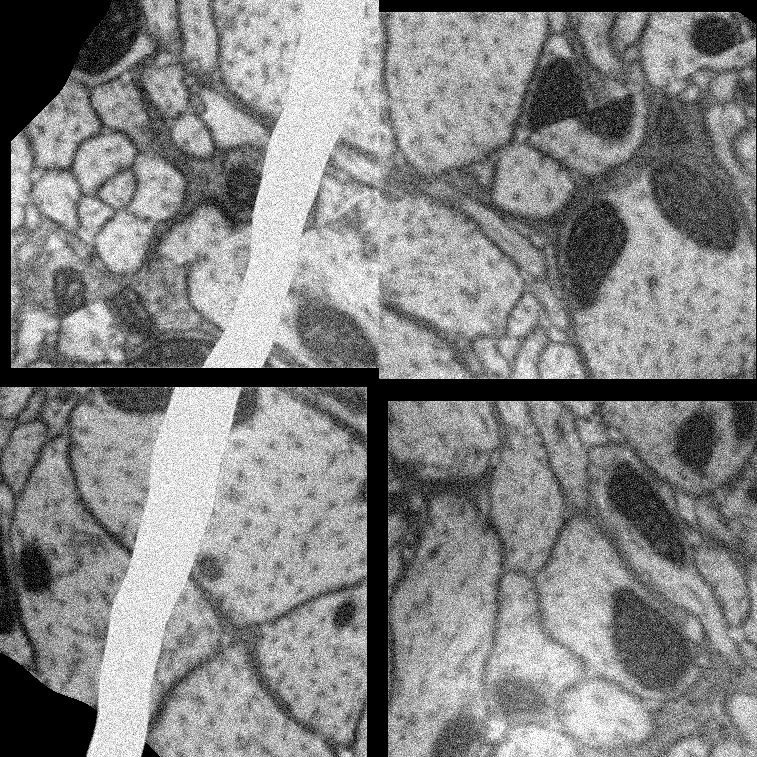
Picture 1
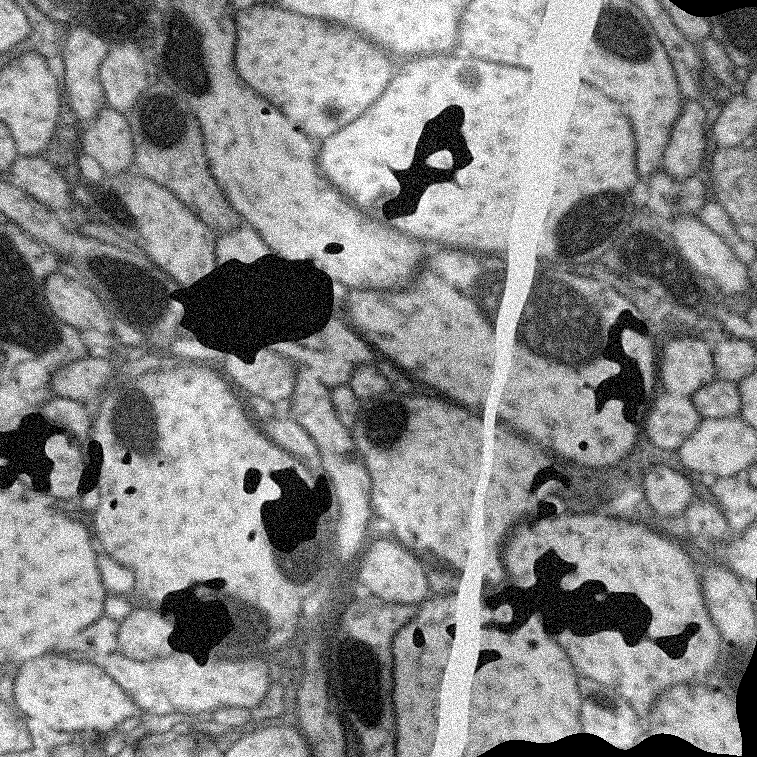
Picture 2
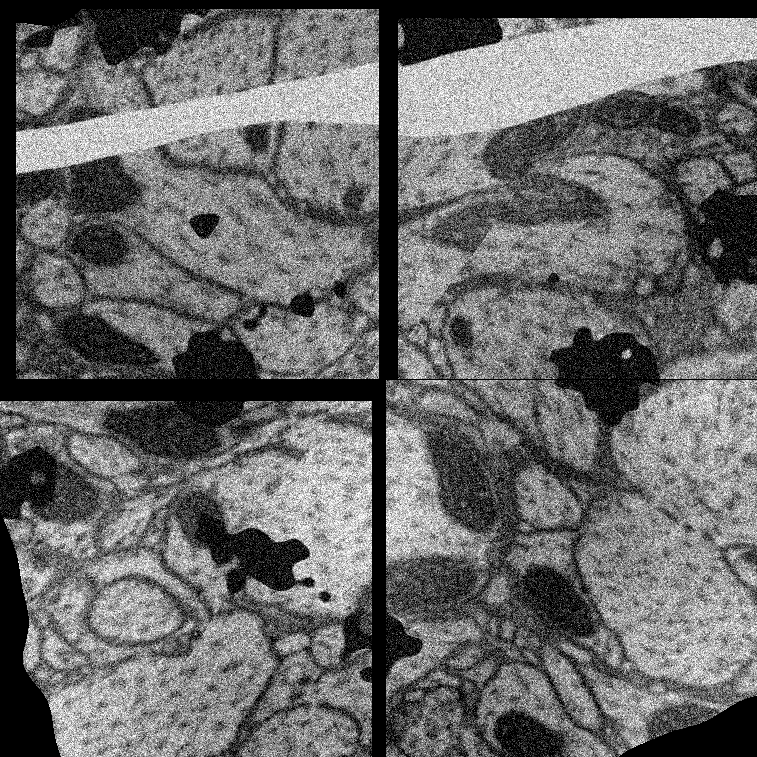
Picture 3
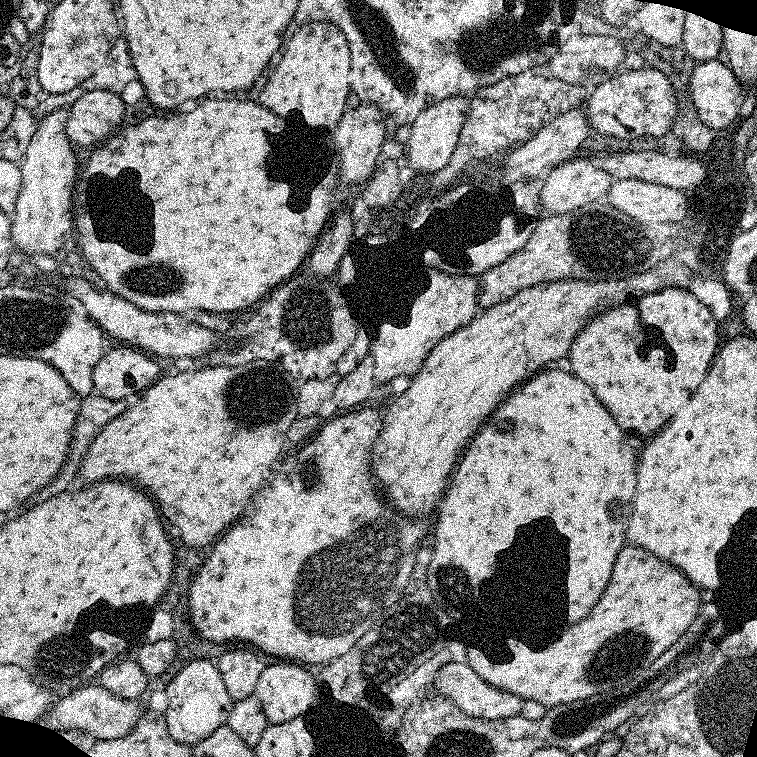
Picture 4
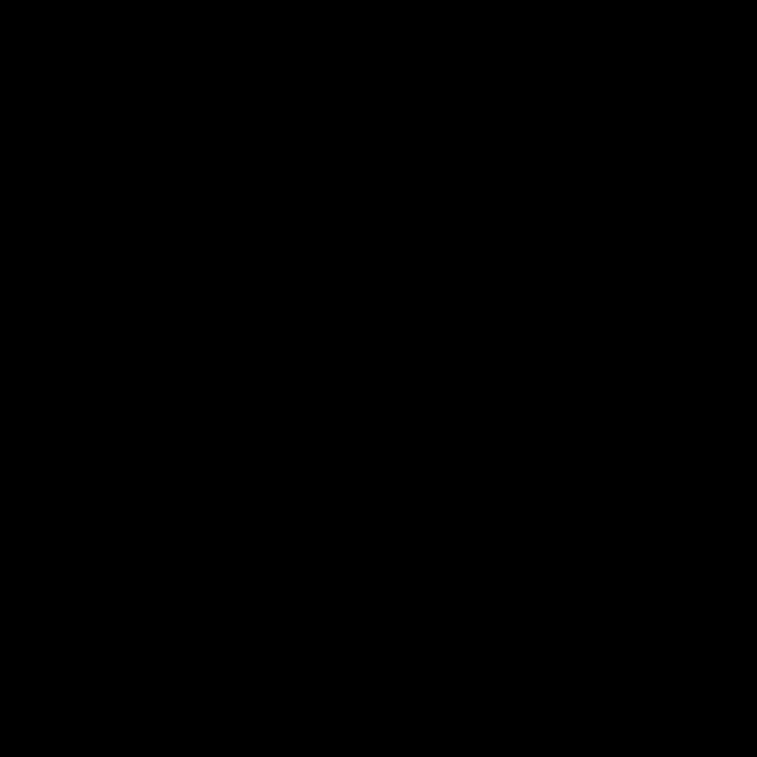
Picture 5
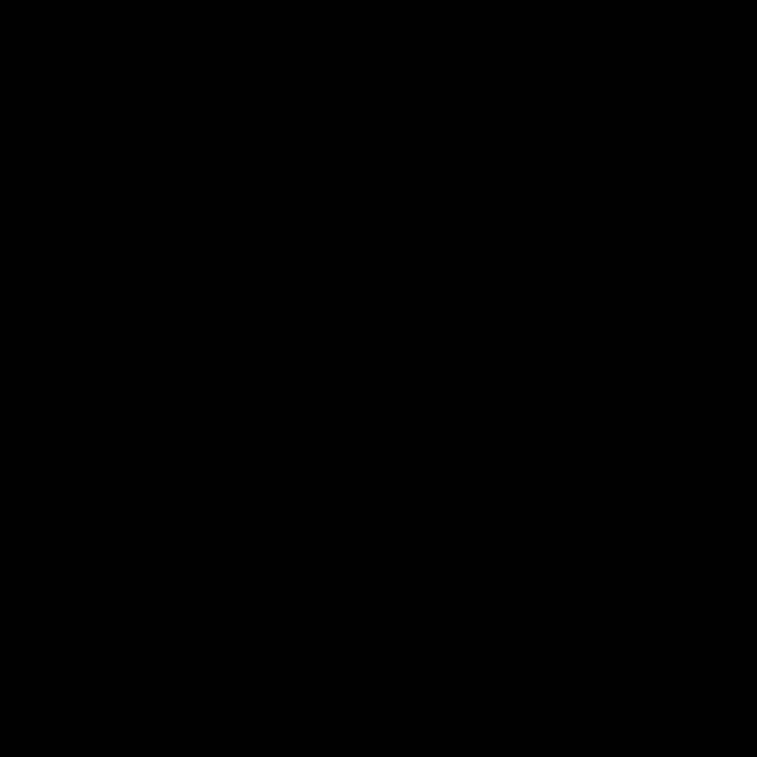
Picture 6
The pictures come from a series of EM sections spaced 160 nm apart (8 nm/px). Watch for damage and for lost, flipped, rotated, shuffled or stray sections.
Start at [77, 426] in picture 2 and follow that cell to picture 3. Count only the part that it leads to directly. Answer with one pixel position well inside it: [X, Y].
[108, 569]

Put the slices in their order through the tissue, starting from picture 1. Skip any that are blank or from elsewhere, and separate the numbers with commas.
1, 3, 2, 4

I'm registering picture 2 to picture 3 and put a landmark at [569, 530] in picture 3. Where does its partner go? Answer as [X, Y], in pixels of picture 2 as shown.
[393, 594]

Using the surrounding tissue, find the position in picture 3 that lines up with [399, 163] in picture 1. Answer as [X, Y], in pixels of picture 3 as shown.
[601, 458]

